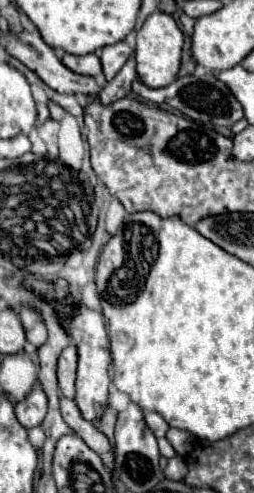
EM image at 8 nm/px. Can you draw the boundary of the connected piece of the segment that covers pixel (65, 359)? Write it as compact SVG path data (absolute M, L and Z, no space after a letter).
M66 346L60 354L60 360L58 360L58 384L60 384L60 392L66 398L74 398L76 366L78 366L78 348Z

